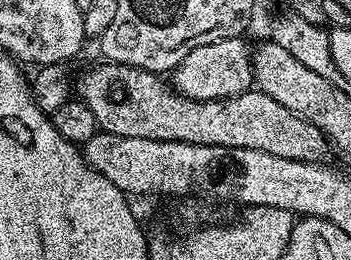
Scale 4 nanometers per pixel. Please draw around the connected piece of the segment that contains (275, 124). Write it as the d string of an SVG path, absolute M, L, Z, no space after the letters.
M102 61L100 65L83 71L75 78L75 94L80 102L91 108L98 127L106 134L139 136L143 140L160 142L186 142L196 146L222 146L225 150L255 148L271 152L271 156L283 156L283 160L321 162L324 159L325 146L327 147L325 134L319 132L315 124L307 124L307 120L295 116L295 112L287 112L279 100L271 100L271 96L262 90L254 88L239 96L200 102L183 96L160 74L118 62Z

